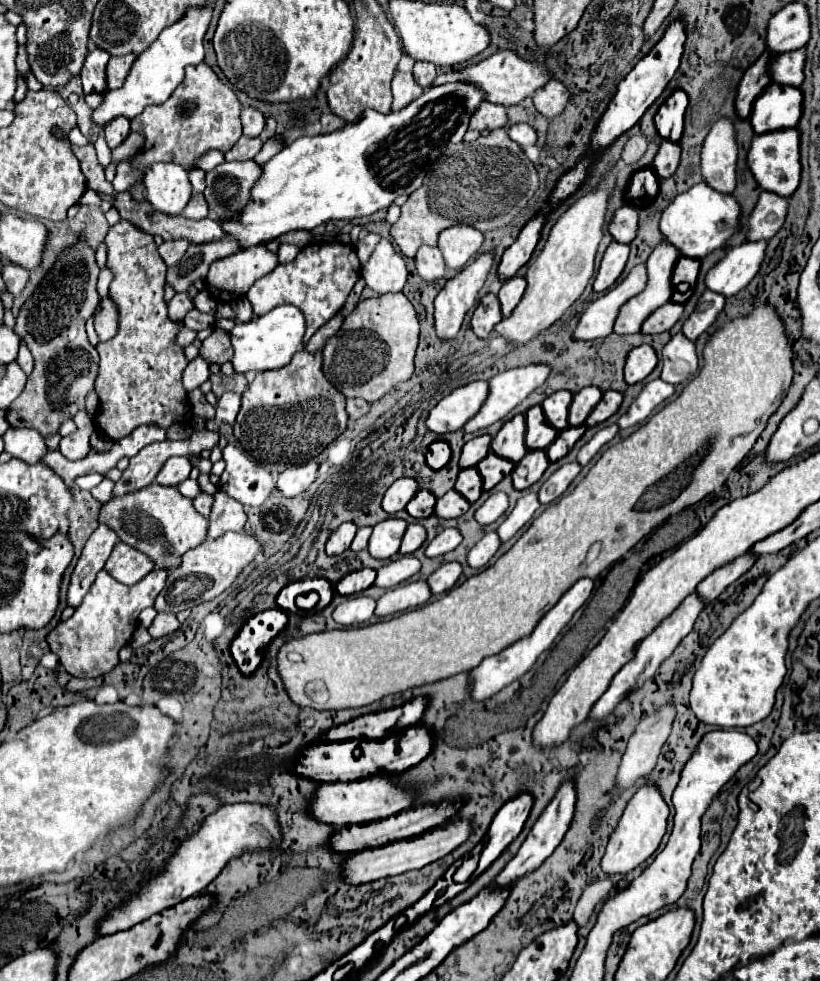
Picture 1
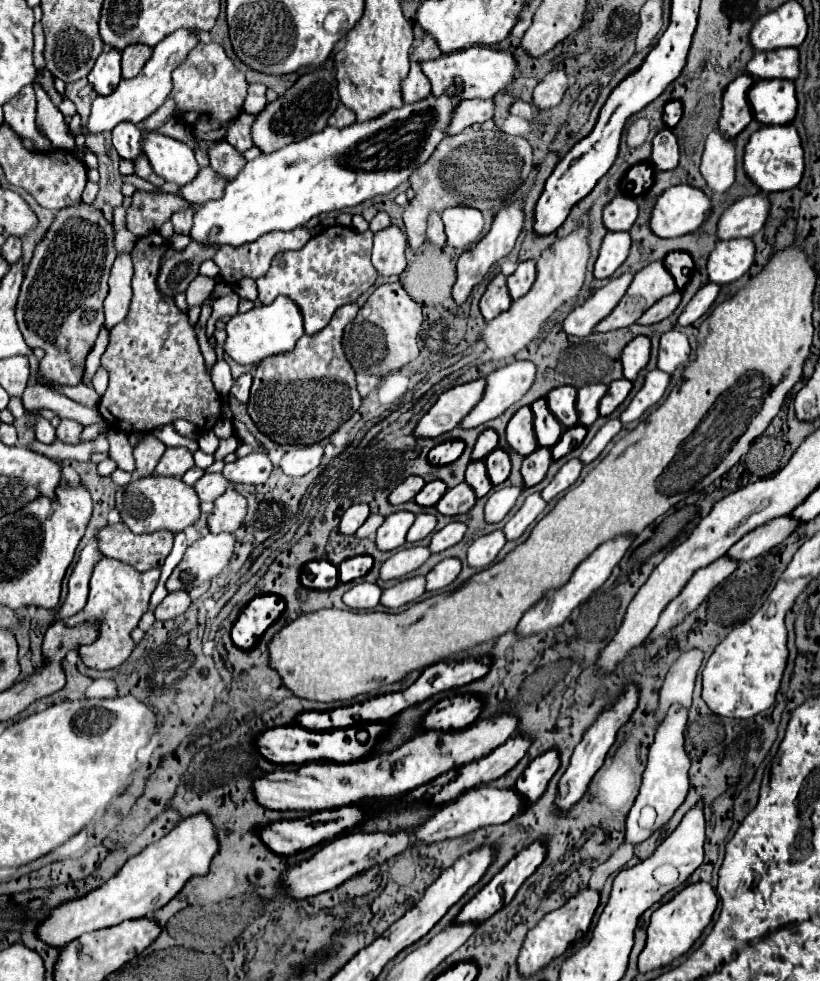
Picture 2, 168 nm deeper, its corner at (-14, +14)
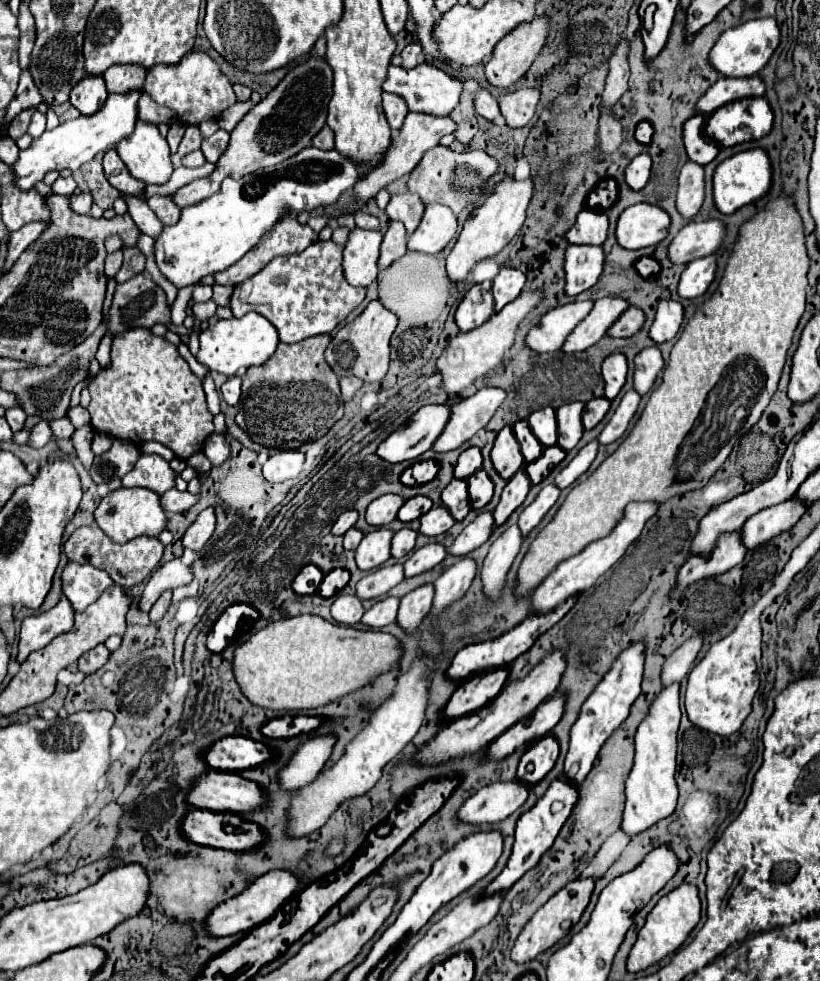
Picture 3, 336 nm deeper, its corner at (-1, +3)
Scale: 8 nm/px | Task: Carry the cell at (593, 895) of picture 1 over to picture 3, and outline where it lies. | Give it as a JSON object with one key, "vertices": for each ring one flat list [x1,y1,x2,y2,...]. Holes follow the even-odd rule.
{"vertices":[[615,831,597,851,597,855,591,859,591,863,585,867,585,871,581,873,581,879,599,879,623,853,623,849,627,847,627,843,631,841,629,835,623,835,623,831]]}

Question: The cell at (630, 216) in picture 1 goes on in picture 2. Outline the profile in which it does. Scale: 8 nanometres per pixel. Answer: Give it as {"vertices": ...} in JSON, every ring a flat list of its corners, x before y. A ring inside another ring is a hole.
{"vertices":[[614,196,602,210,604,228,610,232,630,230,636,218,638,218,638,206,628,196]]}

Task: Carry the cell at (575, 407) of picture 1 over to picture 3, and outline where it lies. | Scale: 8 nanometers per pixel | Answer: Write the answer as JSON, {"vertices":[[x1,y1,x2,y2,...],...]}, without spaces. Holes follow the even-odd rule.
{"vertices":[[581,401,567,403,557,409,557,433,559,433,557,445,563,447,565,451,573,449,583,435,583,423,581,423,583,409,585,409,585,403]]}

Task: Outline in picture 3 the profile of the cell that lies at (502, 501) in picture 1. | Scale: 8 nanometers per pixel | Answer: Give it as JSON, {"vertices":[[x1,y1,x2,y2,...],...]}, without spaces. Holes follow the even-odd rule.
{"vertices":[[481,511,463,531,461,535,453,541,453,545,447,549,453,555,467,555,479,545,483,545,491,531,493,531,493,511]]}

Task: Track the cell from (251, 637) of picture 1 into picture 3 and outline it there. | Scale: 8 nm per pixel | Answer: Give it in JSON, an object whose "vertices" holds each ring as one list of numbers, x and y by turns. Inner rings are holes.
{"vertices":[[235,603,227,607,207,637,207,649,213,653,225,651,225,647,233,643,239,635,249,631,257,619,259,619,259,611,255,611,251,605]]}

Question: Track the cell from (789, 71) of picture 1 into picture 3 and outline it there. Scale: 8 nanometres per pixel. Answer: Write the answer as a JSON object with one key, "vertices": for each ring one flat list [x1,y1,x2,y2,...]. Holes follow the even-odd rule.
{"vertices":[[759,75,747,77,747,79,735,79,735,77,719,77,715,85,709,87,709,91,699,99,697,111,713,113,715,109,743,99,743,97,761,97,765,95,765,81]]}

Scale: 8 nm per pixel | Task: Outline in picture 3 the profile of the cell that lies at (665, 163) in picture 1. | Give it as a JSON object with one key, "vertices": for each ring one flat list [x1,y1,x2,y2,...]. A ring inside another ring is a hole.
{"vertices":[[639,153,631,163,629,167,625,169,625,179,629,183,631,189,643,189,651,177,651,155,649,153]]}

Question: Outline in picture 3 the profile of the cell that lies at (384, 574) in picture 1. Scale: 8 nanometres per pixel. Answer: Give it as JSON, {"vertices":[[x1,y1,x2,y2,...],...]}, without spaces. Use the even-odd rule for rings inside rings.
{"vertices":[[401,563,379,567,379,569,371,571,369,575,365,575,357,583,357,597,359,599,373,599,373,597,385,595,389,589,393,589,403,579,405,579,405,573,403,573]]}

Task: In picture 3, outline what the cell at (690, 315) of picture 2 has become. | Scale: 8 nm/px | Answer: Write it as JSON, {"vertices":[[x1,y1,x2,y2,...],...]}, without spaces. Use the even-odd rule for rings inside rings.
{"vertices":[[661,301,657,307,657,315,655,321,649,329,649,337,655,343,663,343,669,341,677,335,681,323,683,323,683,307,677,301]]}

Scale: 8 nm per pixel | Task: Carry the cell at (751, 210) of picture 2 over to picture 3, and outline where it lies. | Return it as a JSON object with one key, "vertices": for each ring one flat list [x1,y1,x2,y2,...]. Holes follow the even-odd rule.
{"vertices":[[707,219,701,223,685,225,669,245,669,259,673,263,689,263,693,259,711,255,725,239,725,223]]}

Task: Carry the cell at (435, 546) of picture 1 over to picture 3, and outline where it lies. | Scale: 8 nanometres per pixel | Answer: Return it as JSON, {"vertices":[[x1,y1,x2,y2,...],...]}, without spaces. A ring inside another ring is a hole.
{"vertices":[[429,543,413,551,411,557,405,561,405,577,413,577,413,575,433,569,437,563,445,559,445,555,447,555,447,549,441,543]]}

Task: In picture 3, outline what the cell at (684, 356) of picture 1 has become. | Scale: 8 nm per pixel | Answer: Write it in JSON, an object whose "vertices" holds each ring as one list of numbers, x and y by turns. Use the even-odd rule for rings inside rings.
{"vertices":[[657,345,639,351,639,355,635,357,635,391,639,391,641,395,651,391,657,375,663,371,663,365,665,361]]}

